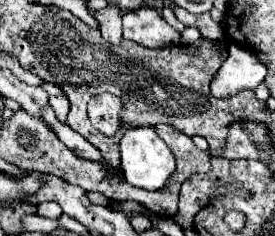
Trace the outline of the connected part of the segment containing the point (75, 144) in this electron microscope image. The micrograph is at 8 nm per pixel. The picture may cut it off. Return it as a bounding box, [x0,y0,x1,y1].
[42,106,102,162]

